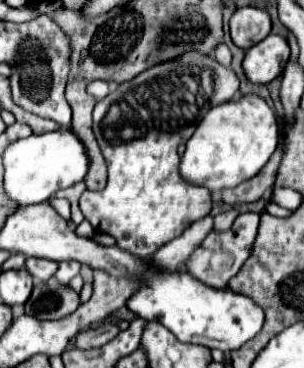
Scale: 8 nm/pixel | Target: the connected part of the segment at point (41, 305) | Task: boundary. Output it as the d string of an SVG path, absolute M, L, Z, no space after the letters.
M52 277L46 283L34 285L34 291L26 301L26 315L36 319L62 319L68 313L74 313L78 305L78 293Z

